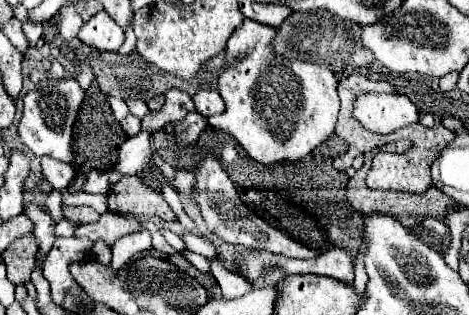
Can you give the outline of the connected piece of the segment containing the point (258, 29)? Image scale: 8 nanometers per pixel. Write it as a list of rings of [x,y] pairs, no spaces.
[[[245,20],[243,26],[231,34],[225,48],[227,68],[219,76],[219,94],[225,102],[225,112],[209,118],[211,126],[229,132],[243,146],[243,150],[261,164],[299,160],[307,156],[315,146],[333,134],[339,112],[337,78],[325,66],[279,56],[271,46],[275,34],[275,28],[253,20]]]

